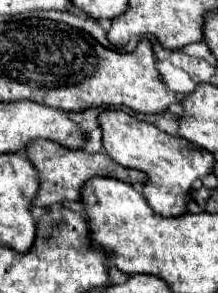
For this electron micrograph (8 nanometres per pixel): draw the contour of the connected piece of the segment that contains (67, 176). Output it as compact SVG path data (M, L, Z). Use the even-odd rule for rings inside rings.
M36 139L28 145L28 157L34 163L34 167L40 173L40 191L34 201L34 205L40 207L52 207L52 205L64 205L66 201L80 201L82 187L94 177L114 177L126 183L138 183L144 185L148 175L142 171L130 171L118 163L114 163L106 153L84 153L82 149L66 149L58 147L58 143L50 143L48 139Z

